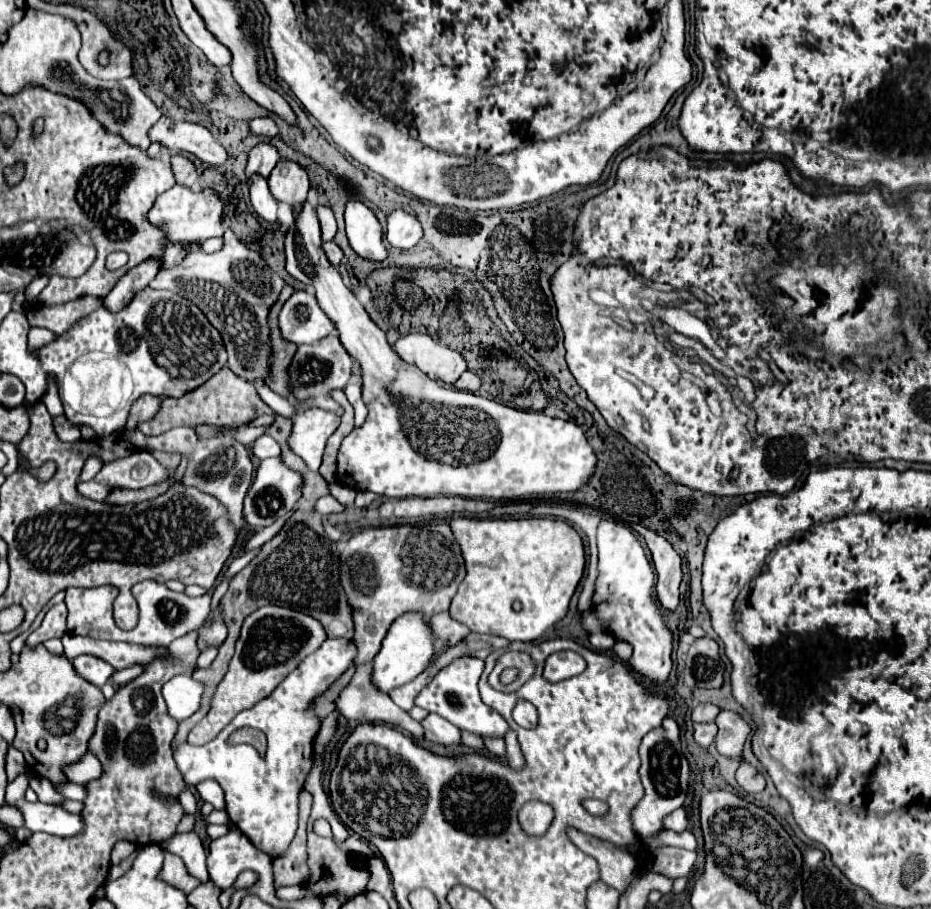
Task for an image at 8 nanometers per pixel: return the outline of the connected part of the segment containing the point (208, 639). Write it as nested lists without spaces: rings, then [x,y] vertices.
[[[217,610],[213,624],[199,630],[199,650],[203,650],[207,644],[221,646],[221,642],[225,640],[225,636],[227,636],[227,628],[225,628],[225,624],[223,624],[221,610]]]

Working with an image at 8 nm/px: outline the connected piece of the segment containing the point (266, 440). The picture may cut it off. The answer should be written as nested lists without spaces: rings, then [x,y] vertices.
[[[263,434],[263,436],[259,436],[251,444],[251,454],[255,458],[259,458],[259,460],[265,460],[265,458],[271,458],[271,456],[279,456],[281,454],[281,448],[279,448],[279,444],[271,436]]]

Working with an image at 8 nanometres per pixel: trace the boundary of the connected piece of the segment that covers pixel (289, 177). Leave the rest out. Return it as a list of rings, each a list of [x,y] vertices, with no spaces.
[[[279,160],[269,176],[269,190],[277,202],[285,202],[299,210],[305,204],[309,192],[307,172],[297,162]]]

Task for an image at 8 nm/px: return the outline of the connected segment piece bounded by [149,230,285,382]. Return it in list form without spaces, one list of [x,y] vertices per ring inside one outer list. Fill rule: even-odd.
[[[231,230],[225,232],[225,244],[221,250],[213,254],[191,250],[181,264],[161,268],[159,274],[149,282],[151,288],[173,290],[179,296],[189,298],[207,314],[209,322],[221,330],[229,354],[229,368],[247,382],[253,378],[265,380],[269,372],[271,348],[267,312],[277,300],[283,284],[285,282],[261,260],[261,256],[243,246]]]

